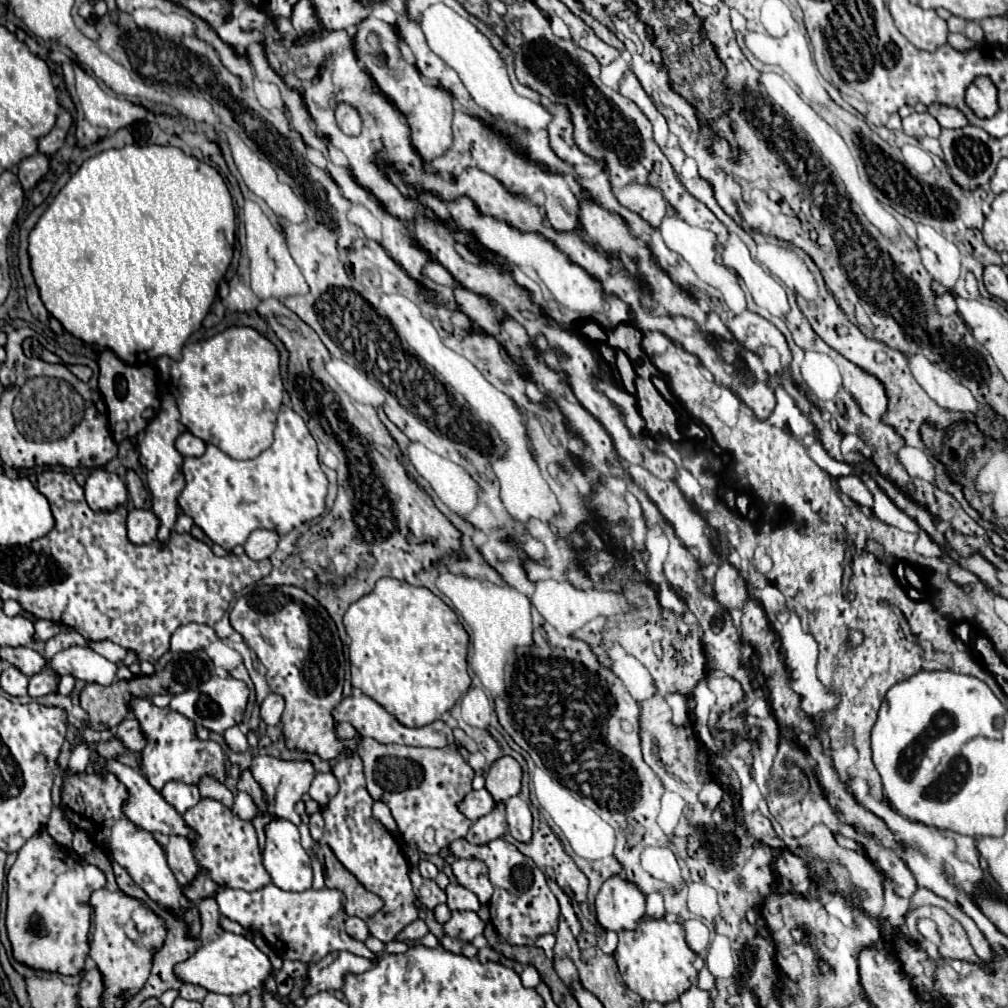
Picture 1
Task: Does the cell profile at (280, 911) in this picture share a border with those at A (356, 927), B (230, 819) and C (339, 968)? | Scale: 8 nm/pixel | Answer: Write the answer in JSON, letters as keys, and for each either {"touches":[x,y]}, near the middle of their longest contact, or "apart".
{"A":{"touches":[348,933]},"B":{"touches":[244,889]},"C":{"touches":[341,951]}}

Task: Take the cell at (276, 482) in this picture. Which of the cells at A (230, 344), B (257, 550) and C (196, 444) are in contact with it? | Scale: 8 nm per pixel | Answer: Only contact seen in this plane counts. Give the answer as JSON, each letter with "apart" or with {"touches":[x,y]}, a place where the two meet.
{"A":{"touches":[259,453]},"B":{"touches":[262,528]},"C":{"touches":[199,455]}}

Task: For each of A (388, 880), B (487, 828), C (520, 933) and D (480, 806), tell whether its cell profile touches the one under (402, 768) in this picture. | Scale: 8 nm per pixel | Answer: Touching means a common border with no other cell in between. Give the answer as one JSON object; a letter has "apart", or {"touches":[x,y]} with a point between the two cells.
{"A":{"touches":[364,775]},"B":{"touches":[468,828]},"C":{"touches":[456,839]},"D":{"touches":[461,811]}}

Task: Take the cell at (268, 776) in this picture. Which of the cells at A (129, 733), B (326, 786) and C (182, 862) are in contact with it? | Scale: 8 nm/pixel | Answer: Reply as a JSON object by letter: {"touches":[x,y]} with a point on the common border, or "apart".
{"A":"apart","B":{"touches":[310,782]},"C":"apart"}

